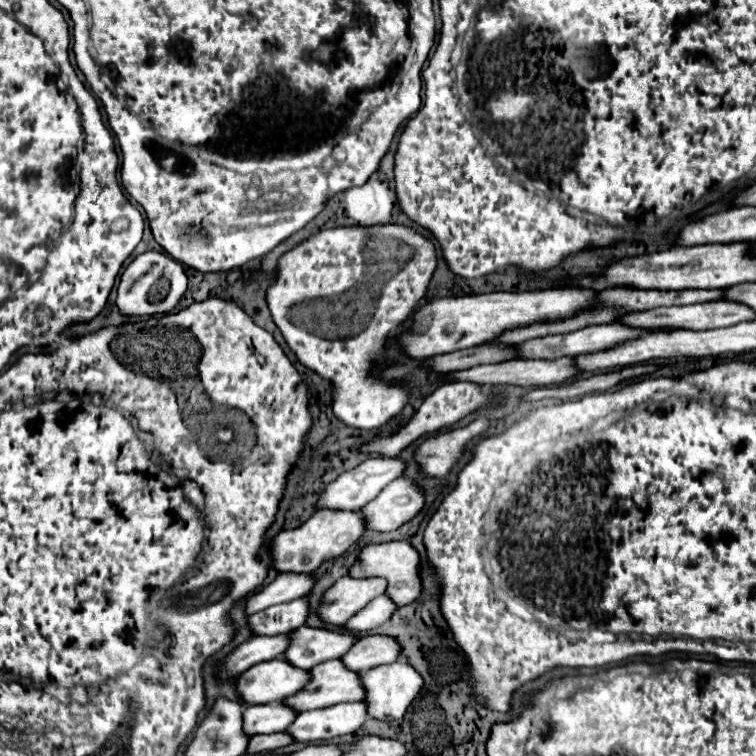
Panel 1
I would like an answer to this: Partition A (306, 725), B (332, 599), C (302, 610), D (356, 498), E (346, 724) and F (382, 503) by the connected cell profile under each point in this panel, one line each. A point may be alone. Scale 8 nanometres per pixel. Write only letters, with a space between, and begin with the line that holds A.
A E
B
C
D
F

